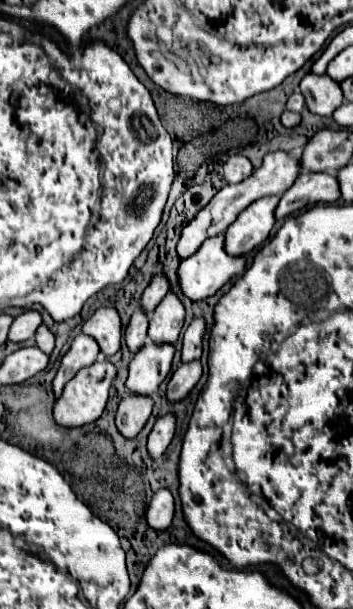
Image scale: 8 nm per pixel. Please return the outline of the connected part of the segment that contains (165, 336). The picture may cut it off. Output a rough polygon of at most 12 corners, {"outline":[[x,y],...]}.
{"outline":[[166,294],[150,316],[148,338],[174,344],[184,306]]}

